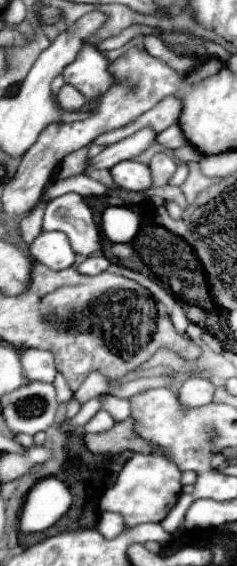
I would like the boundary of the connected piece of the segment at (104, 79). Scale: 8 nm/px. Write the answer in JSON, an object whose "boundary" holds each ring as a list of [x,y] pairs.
{"boundary":[[[90,45],[82,47],[76,61],[64,69],[62,77],[68,85],[76,87],[86,99],[96,99],[112,83],[112,77],[108,73],[108,59],[102,57],[98,49]]]}

